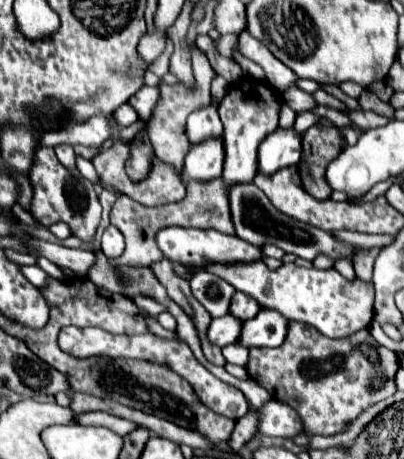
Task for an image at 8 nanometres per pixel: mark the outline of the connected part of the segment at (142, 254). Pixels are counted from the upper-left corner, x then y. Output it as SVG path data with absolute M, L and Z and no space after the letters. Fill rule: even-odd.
M221 177L211 181L187 181L187 197L181 203L169 203L159 207L145 207L121 195L117 197L111 209L111 225L115 225L125 237L123 255L111 261L115 265L129 265L129 267L153 267L153 263L161 261L163 255L155 243L155 235L157 231L171 225L215 229L215 231L225 231L225 235L235 235L231 215L229 215L229 195L225 191L225 183L221 183Z

